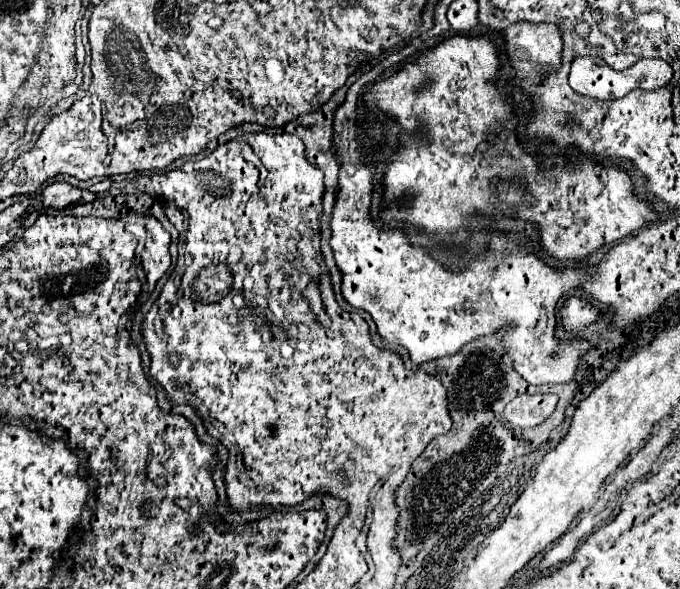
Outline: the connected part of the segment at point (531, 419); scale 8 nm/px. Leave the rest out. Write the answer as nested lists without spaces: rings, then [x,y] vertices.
[[[520,395],[506,405],[504,417],[516,427],[530,429],[544,423],[556,409],[556,403],[556,395]]]

